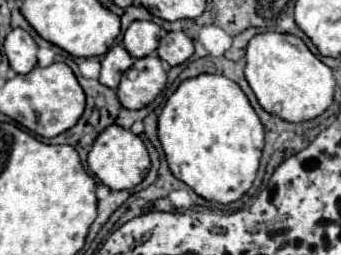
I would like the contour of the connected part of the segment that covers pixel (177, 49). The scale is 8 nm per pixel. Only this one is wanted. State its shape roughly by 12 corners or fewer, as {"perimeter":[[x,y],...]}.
{"perimeter":[[183,31],[161,39],[157,55],[171,67],[193,55],[193,41]]}

